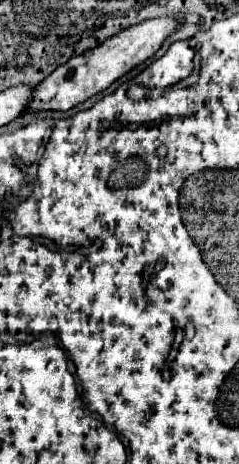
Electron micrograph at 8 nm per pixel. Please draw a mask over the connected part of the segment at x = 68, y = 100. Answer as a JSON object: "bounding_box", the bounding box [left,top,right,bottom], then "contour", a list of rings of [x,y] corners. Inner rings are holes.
{"bounding_box":[26,16,178,112],"contour":[[[164,16],[164,18],[154,18],[154,20],[144,20],[112,38],[108,38],[104,44],[70,58],[66,64],[58,66],[50,76],[46,76],[32,92],[32,102],[28,102],[26,112],[40,112],[40,110],[60,110],[66,112],[74,108],[76,104],[82,104],[84,100],[92,98],[94,94],[106,90],[112,82],[128,74],[134,66],[142,64],[148,60],[166,40],[176,30],[178,20],[174,16]]]}

